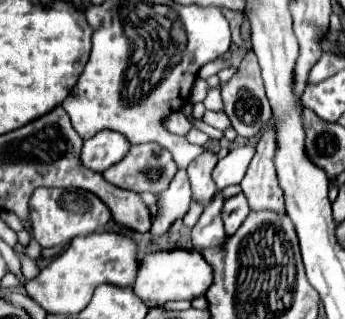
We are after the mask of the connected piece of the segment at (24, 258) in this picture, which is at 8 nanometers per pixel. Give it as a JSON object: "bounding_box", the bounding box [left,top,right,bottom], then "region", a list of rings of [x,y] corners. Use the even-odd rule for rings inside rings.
{"bounding_box":[18,253,40,279],"region":[[[18,253],[18,259],[20,259],[20,265],[22,265],[22,273],[24,273],[24,277],[26,279],[32,279],[40,269],[36,267],[36,263],[28,257],[28,255],[24,255],[24,253]]]}

